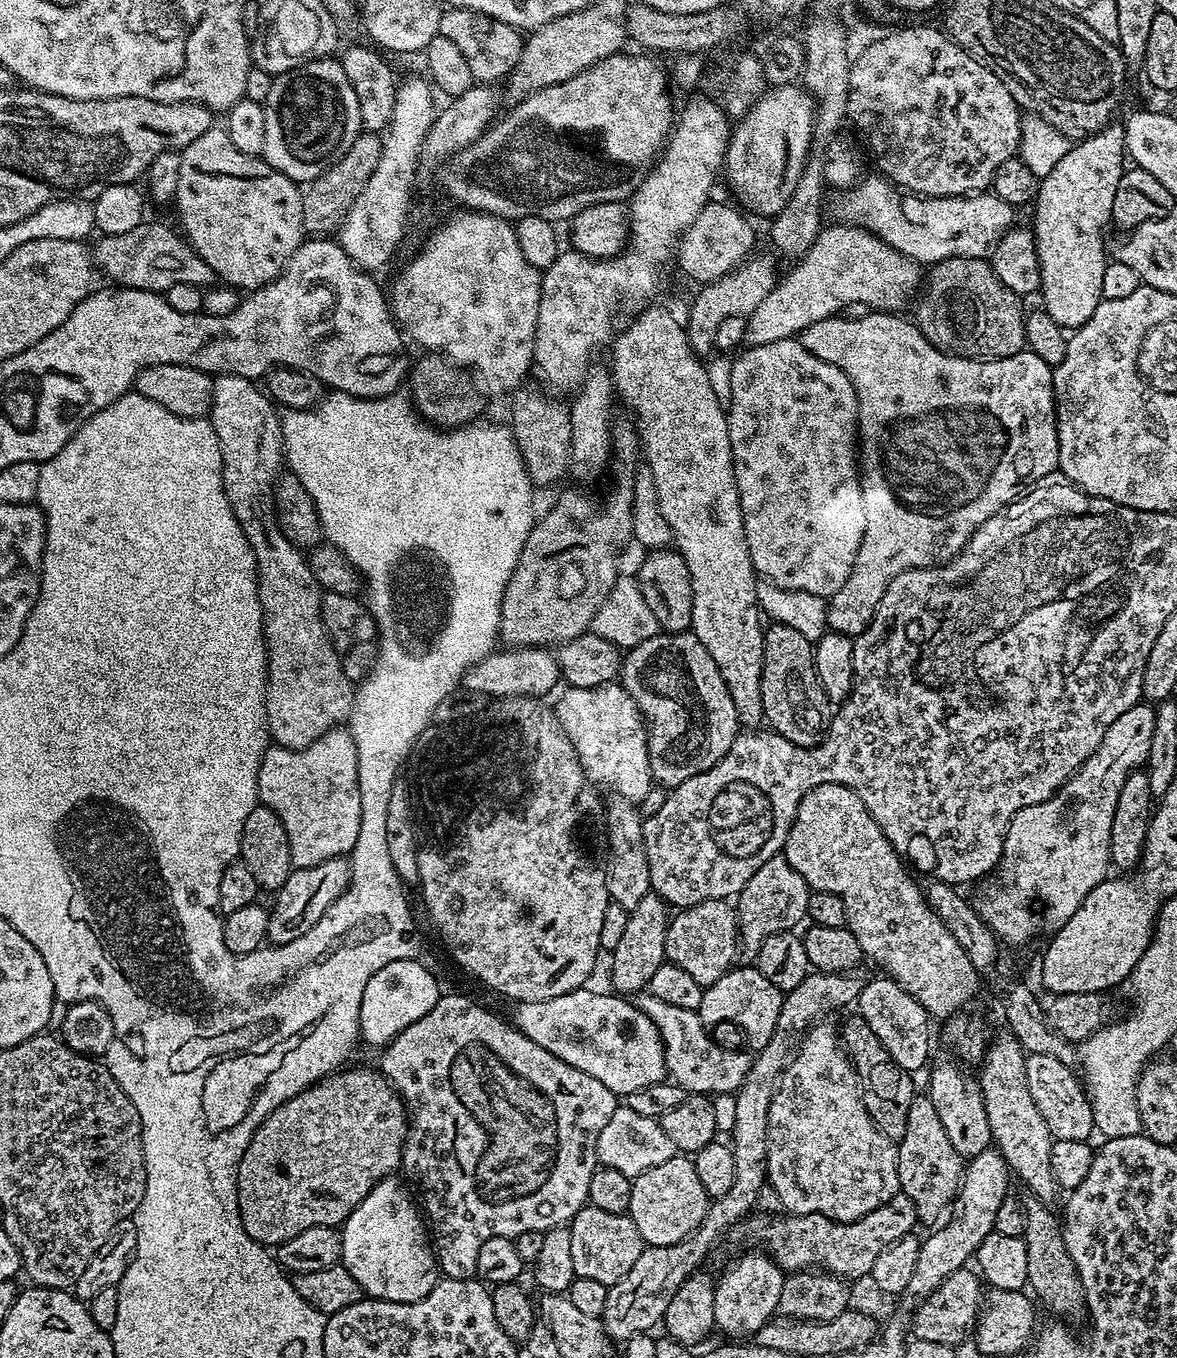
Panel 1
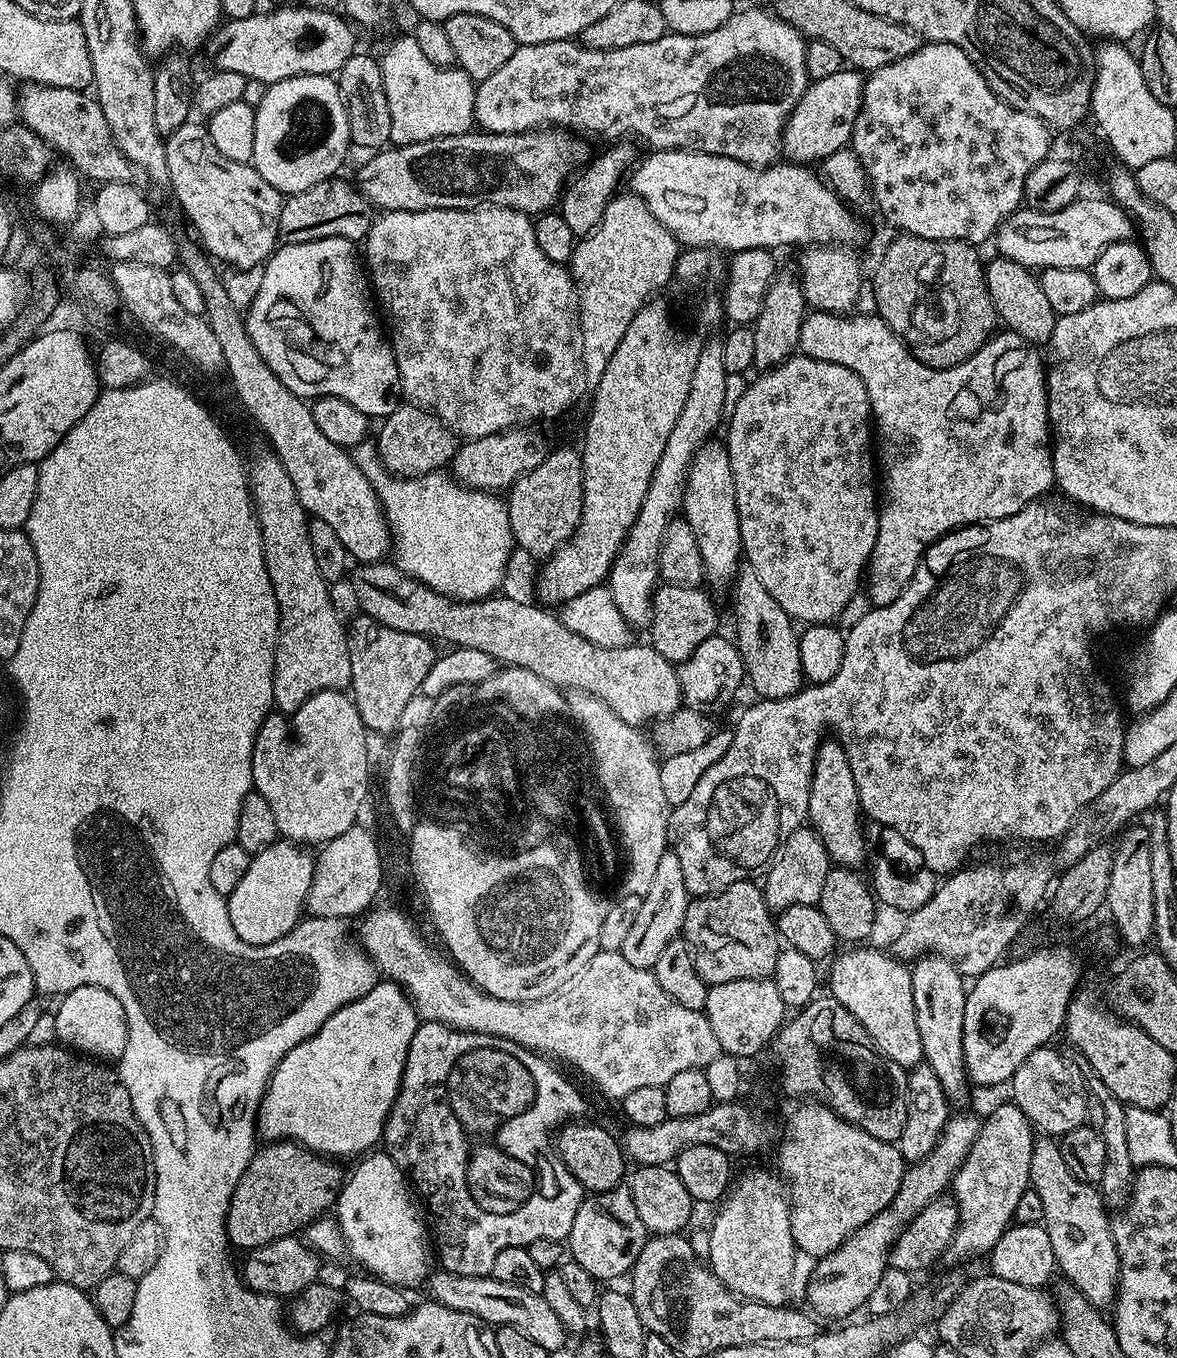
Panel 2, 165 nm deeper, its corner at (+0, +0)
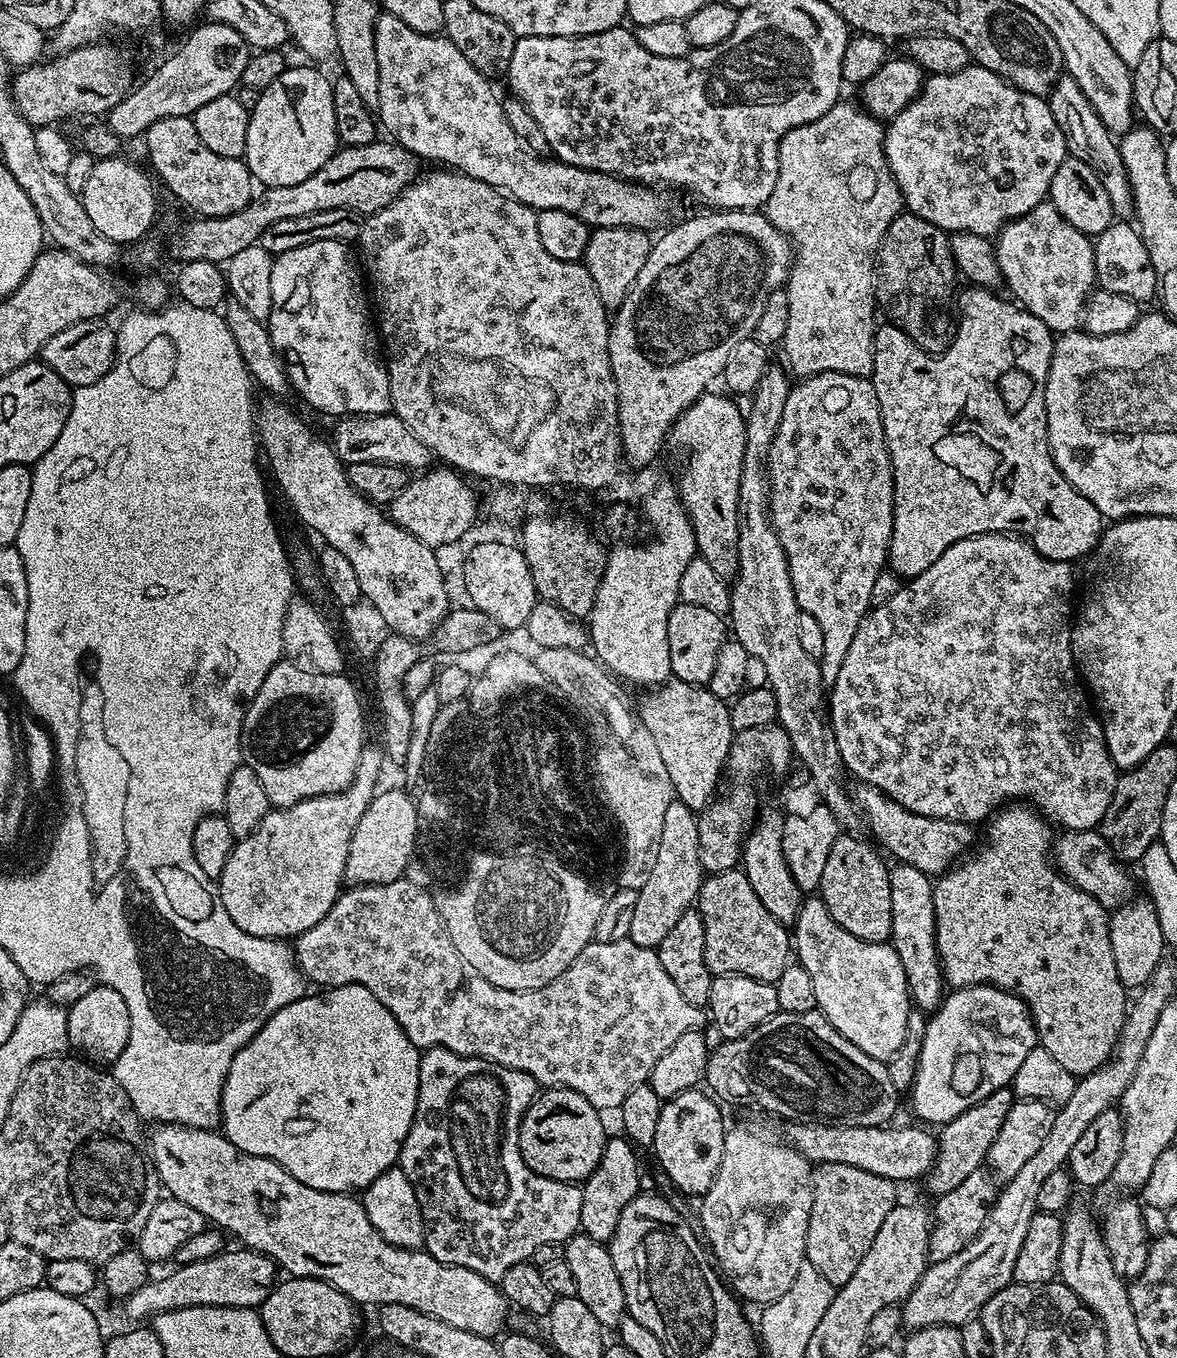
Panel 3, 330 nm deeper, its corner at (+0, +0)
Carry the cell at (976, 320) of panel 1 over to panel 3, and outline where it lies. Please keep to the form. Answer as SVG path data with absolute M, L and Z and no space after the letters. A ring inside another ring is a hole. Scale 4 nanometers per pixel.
M904 210L894 222L890 222L876 252L877 305L891 323L929 354L946 352L954 335L954 293L958 271L949 237L949 233L938 226Z

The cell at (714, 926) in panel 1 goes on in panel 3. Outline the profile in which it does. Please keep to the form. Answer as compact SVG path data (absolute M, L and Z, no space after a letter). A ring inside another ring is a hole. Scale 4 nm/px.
M739 867L728 872L713 872L700 885L700 895L694 901L706 930L706 966L713 976L745 976L775 984L782 970L790 963L790 932L766 911L766 906L754 894L754 886Z

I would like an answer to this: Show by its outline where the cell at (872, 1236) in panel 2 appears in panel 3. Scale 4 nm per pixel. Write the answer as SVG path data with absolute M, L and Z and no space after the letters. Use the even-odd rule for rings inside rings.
M1011 1087L1000 1088L990 1094L990 1098L958 1114L958 1118L939 1129L936 1163L932 1165L932 1171L926 1177L933 1197L944 1197L950 1190L962 1186L962 1182L966 1182L970 1174L981 1171L982 1165L987 1161L990 1146L994 1138L998 1138L998 1130L1002 1130L1002 1122L1006 1122L1006 1114L1010 1114L1013 1103L1014 1093Z

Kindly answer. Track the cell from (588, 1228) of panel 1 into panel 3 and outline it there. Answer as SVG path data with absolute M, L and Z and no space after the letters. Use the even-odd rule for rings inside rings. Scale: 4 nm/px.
M617 1134L616 1137L605 1139L602 1158L598 1162L596 1169L588 1175L588 1179L582 1184L582 1214L580 1215L580 1232L594 1240L607 1242L611 1240L614 1230L618 1226L618 1218L622 1218L622 1210L636 1196L641 1195L640 1188L640 1160L636 1157L637 1149L631 1140L623 1135Z

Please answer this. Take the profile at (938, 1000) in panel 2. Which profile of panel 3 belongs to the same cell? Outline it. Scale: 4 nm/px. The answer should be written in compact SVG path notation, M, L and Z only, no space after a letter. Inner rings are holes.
M891 865L890 918L892 919L892 948L902 958L902 970L906 970L908 992L913 1005L925 1014L935 1013L946 995L944 970L940 967L940 955L936 949L936 919L934 918L934 880L918 866Z

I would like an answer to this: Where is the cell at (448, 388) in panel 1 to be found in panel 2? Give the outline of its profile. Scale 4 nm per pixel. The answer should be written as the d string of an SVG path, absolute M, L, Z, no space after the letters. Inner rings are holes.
M411 402L397 403L395 410L383 417L380 437L374 440L376 452L384 469L394 476L411 478L425 476L431 472L447 469L456 456L458 437L451 428L444 427L444 423L437 416L425 408L417 408Z

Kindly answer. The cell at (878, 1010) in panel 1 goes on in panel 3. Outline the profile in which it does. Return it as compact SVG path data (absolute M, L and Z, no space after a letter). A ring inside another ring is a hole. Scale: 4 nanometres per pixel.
M819 898L805 899L794 925L794 956L814 985L816 1008L862 1054L885 1062L902 1050L906 1042L907 1019L914 1009L908 992L902 958L891 943L875 944L854 938L826 910Z

